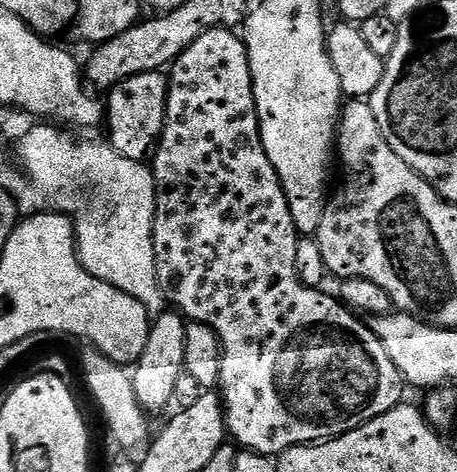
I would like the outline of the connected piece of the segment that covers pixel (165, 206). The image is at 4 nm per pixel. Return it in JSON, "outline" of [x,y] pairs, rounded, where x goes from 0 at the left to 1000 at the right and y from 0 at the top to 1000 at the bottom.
{"outline":[[[479,55],[466,64],[442,68],[416,102],[407,102],[387,119],[372,142],[368,165],[368,218],[359,248],[359,278],[350,290],[350,307],[330,337],[333,371],[341,377],[341,456],[337,458],[337,551],[346,602],[354,610],[361,633],[376,640],[387,659],[400,665],[411,682],[440,682],[473,706],[481,722],[481,814],[479,833],[490,858],[490,886],[497,894],[497,917],[519,947],[554,953],[558,962],[611,966],[646,945],[670,945],[694,936],[716,936],[720,928],[737,928],[761,911],[783,907],[864,860],[877,858],[875,843],[888,828],[882,797],[862,775],[862,763],[845,754],[845,737],[836,737],[836,720],[810,703],[810,695],[759,648],[733,629],[707,623],[707,612],[667,606],[648,574],[648,517],[652,489],[643,475],[643,458],[635,458],[635,432],[621,411],[621,394],[613,388],[613,367],[591,347],[591,331],[582,331],[578,307],[569,294],[569,256],[560,244],[560,214],[551,193],[551,155],[543,125],[543,100],[532,78],[514,61]]]}

